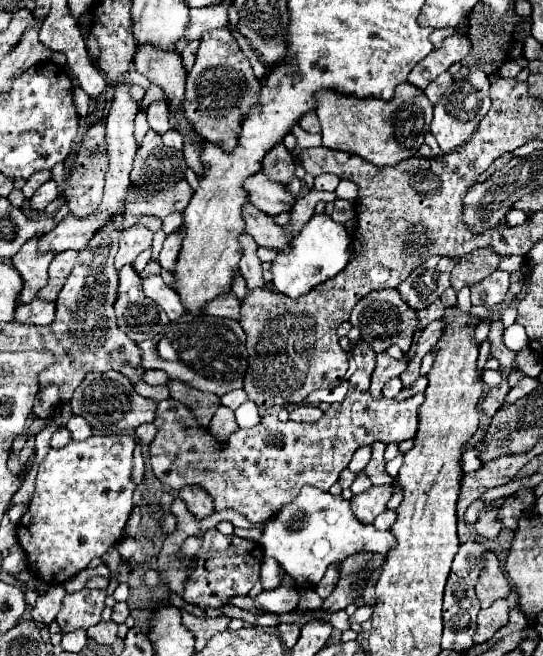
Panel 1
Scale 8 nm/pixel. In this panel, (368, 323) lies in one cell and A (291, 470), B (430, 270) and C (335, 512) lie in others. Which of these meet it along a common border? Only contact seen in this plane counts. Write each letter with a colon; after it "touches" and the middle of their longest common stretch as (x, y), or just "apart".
A: touches (369, 344)
B: touches (405, 301)
C: apart

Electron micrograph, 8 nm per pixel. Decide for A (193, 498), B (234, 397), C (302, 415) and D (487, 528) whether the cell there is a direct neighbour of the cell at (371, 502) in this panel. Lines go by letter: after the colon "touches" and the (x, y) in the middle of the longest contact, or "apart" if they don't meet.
A: apart
B: apart
C: apart
D: apart

